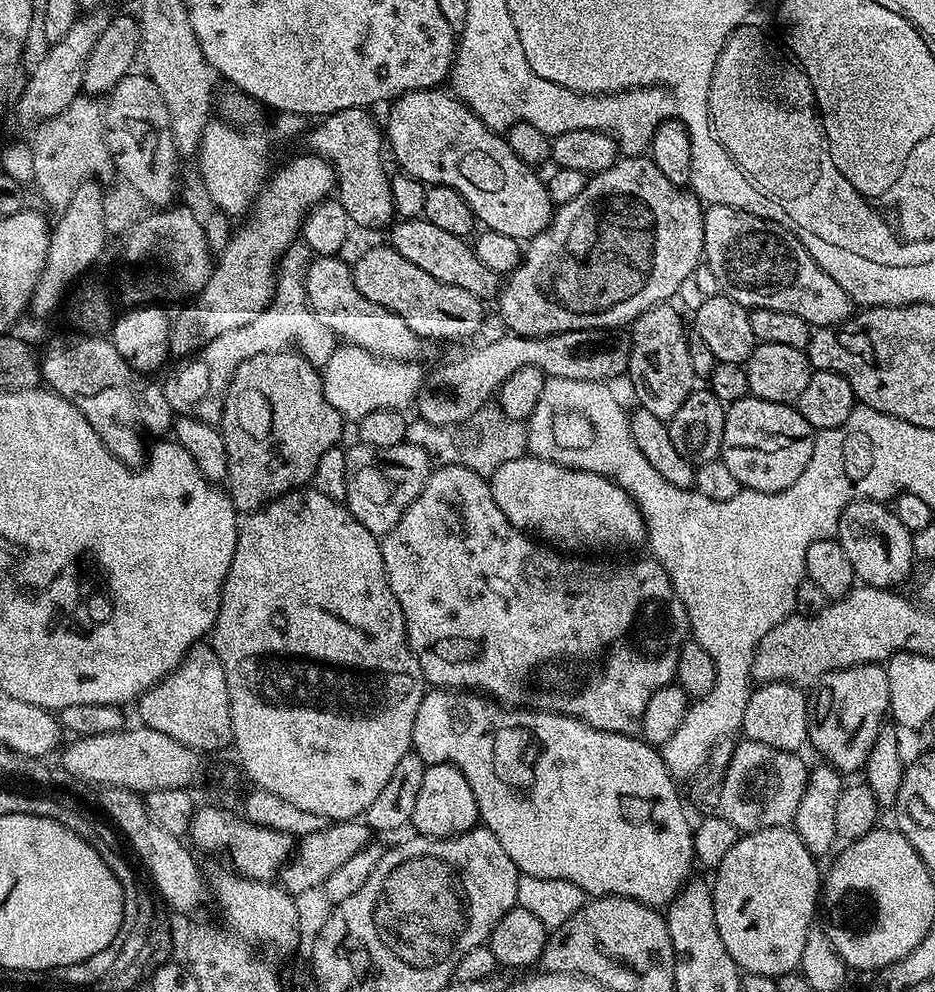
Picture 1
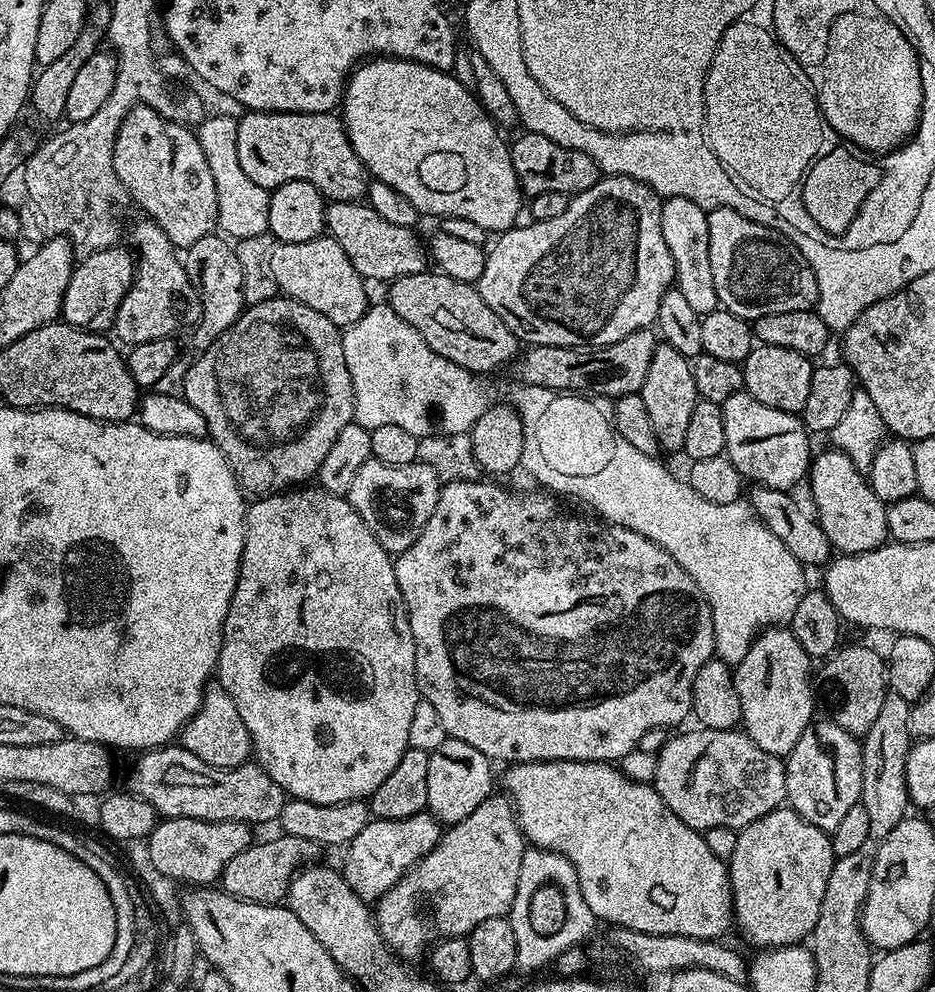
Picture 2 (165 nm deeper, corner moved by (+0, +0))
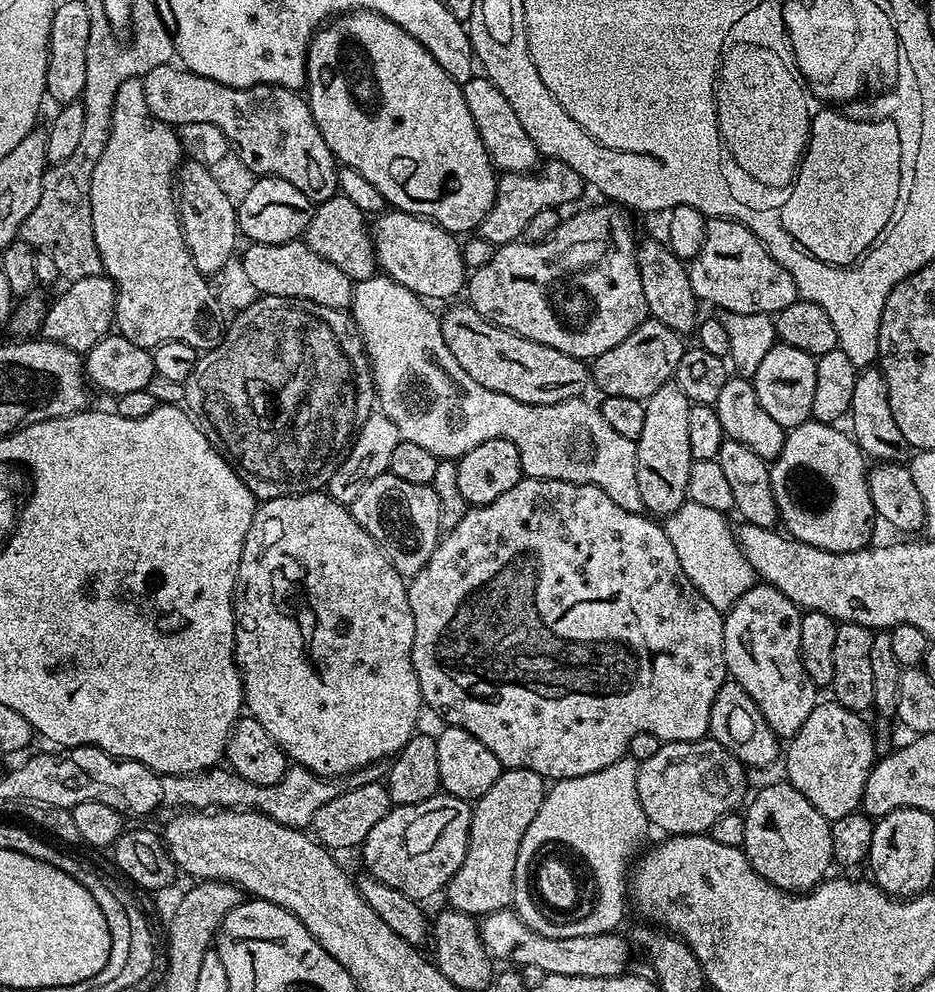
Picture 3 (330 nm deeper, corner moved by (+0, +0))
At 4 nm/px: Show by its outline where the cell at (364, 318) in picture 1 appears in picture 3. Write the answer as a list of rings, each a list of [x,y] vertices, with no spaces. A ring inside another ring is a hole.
[[[303,239],[291,240],[285,244],[254,244],[249,243],[248,249],[242,252],[242,259],[247,277],[250,278],[251,285],[254,286],[256,293],[262,296],[289,296],[299,300],[309,300],[318,306],[330,306],[331,308],[343,308],[345,310],[352,307],[352,290],[354,282],[334,262],[326,262],[310,246],[305,244]]]

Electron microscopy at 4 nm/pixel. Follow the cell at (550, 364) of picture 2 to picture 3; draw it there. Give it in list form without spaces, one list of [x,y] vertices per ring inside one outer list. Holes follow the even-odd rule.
[[[646,318],[618,346],[606,350],[606,354],[597,356],[590,364],[590,380],[601,388],[604,396],[623,394],[625,398],[646,401],[658,386],[669,383],[678,370],[678,362],[682,362],[682,354],[686,350],[681,333],[670,330],[670,326],[662,326],[662,322]]]

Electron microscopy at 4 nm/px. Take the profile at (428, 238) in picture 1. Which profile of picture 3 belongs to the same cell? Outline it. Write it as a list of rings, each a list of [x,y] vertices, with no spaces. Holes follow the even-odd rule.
[[[339,194],[330,197],[326,202],[315,205],[312,209],[310,226],[304,231],[303,241],[326,262],[334,262],[342,274],[346,274],[353,282],[365,280],[377,275],[378,265],[376,263],[376,248],[372,244],[372,234],[366,223],[365,213],[350,202],[350,198]]]

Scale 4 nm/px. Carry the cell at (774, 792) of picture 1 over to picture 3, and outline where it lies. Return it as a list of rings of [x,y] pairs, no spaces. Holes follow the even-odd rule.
[[[670,740],[661,743],[658,752],[639,761],[639,765],[636,803],[642,806],[649,825],[653,829],[661,828],[664,834],[699,836],[707,833],[722,814],[735,812],[745,803],[749,773],[717,740]]]

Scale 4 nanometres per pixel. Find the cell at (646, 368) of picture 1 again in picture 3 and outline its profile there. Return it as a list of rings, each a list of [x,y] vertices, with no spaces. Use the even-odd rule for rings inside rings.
[[[669,382],[658,386],[654,394],[644,401],[646,419],[642,426],[642,434],[636,439],[636,481],[638,482],[638,494],[640,495],[641,505],[653,517],[667,518],[673,512],[679,510],[688,500],[688,483],[690,482],[690,466],[693,458],[690,454],[690,410],[692,401],[682,394],[680,387],[674,382]]]

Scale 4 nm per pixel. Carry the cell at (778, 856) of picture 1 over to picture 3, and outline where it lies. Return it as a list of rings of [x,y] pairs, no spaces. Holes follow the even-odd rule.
[[[787,782],[768,784],[751,800],[752,797],[746,804],[748,812],[743,813],[746,822],[743,850],[756,873],[783,892],[811,892],[817,884],[824,883],[828,868],[833,867],[832,825],[828,819]]]

